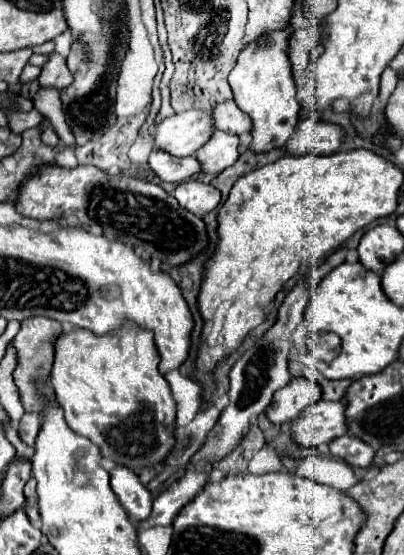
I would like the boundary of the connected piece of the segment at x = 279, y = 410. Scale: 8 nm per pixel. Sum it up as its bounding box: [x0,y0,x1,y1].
[266,378,322,424]

